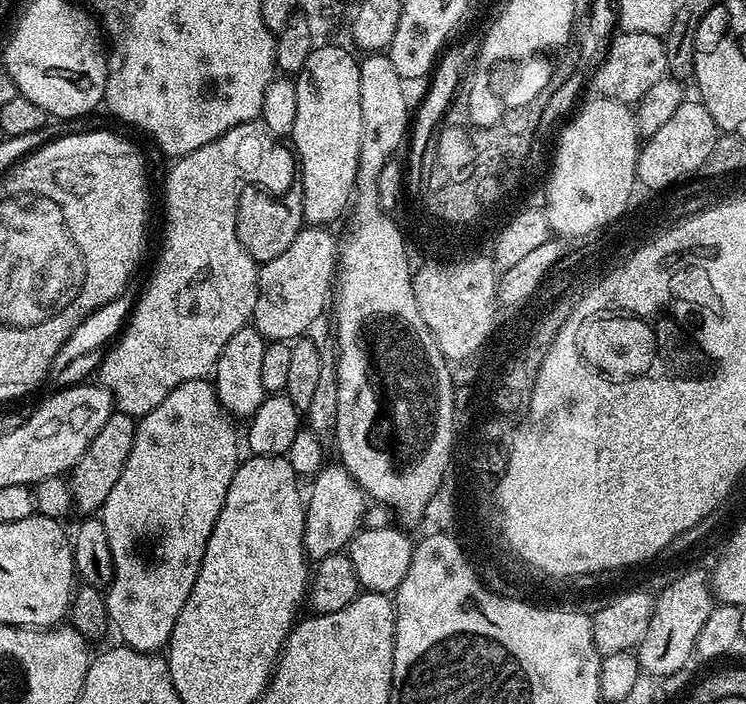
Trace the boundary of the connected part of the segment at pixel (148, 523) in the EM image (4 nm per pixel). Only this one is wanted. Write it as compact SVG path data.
M211 379L182 382L154 406L145 416L139 417L134 434L134 446L130 446L130 458L126 458L126 466L122 466L122 474L118 474L118 482L114 482L114 490L106 494L106 502L102 509L102 519L106 530L106 542L110 542L112 555L112 581L106 586L106 603L108 618L114 632L121 636L123 643L139 652L159 653L167 645L170 634L174 630L174 622L178 622L178 614L182 614L182 606L186 606L186 598L190 598L190 590L194 590L194 582L198 578L198 570L202 566L202 558L206 554L206 542L210 542L210 534L214 530L214 522L218 522L218 514L222 514L222 506L226 502L226 490L230 490L230 482L236 473L238 457L236 457L236 428L233 417L220 405L216 396L216 386Z

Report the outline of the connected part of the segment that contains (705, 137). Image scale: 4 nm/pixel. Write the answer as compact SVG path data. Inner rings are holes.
M686 98L670 119L641 143L636 159L637 181L652 192L660 192L687 181L687 176L695 177L721 135L714 118L710 118L710 110L699 99Z

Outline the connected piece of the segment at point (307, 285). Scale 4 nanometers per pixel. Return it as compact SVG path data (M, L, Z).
M305 226L278 254L278 258L270 258L270 262L259 265L260 281L258 282L258 302L254 302L251 323L264 335L268 342L291 342L303 337L304 332L324 312L324 307L329 307L330 293L334 288L334 277L338 267L338 240L332 237L327 227Z

